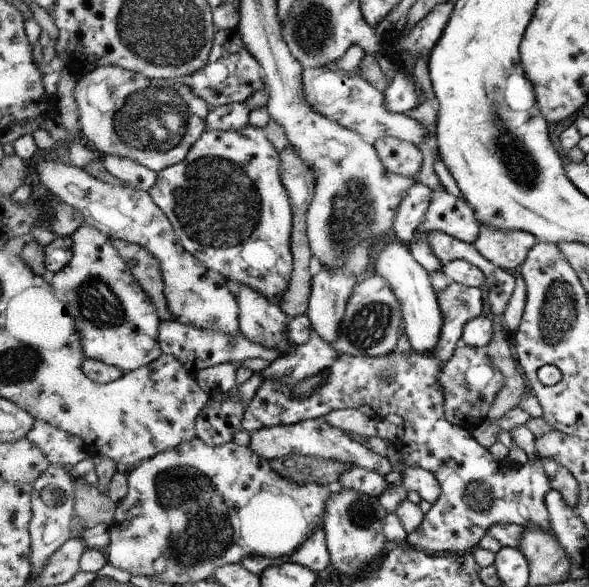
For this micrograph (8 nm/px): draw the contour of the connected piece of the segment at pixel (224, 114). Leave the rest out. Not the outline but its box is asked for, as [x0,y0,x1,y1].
[206,103,250,131]

